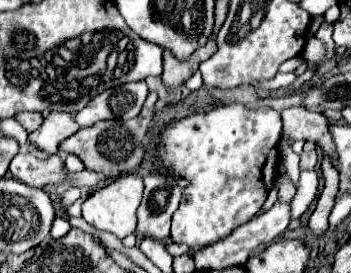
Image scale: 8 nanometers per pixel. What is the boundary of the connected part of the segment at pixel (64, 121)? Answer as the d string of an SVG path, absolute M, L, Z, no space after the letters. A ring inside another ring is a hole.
M50 112L48 118L44 118L42 126L28 134L28 140L48 156L58 154L58 144L62 140L70 138L74 132L78 132L80 126L76 124L74 116L68 112Z

